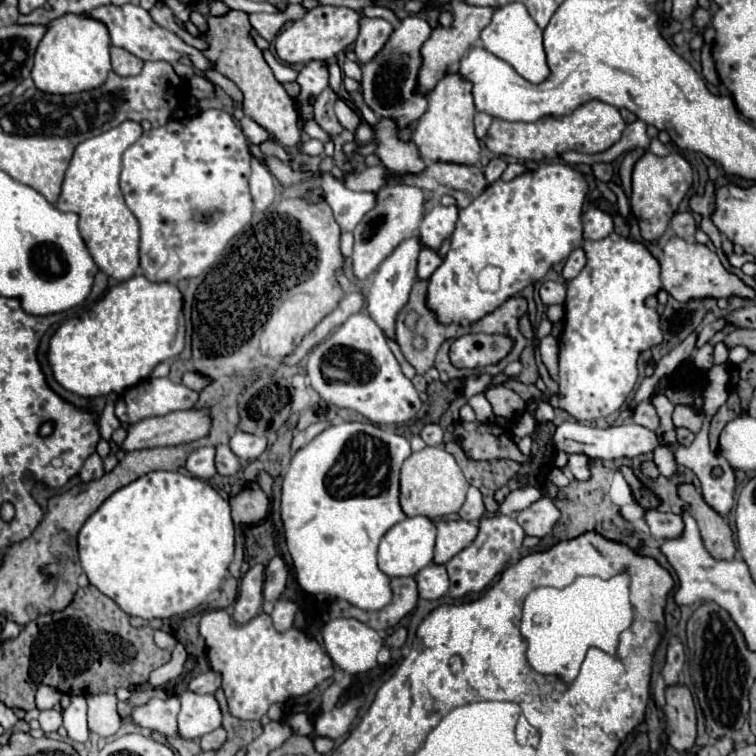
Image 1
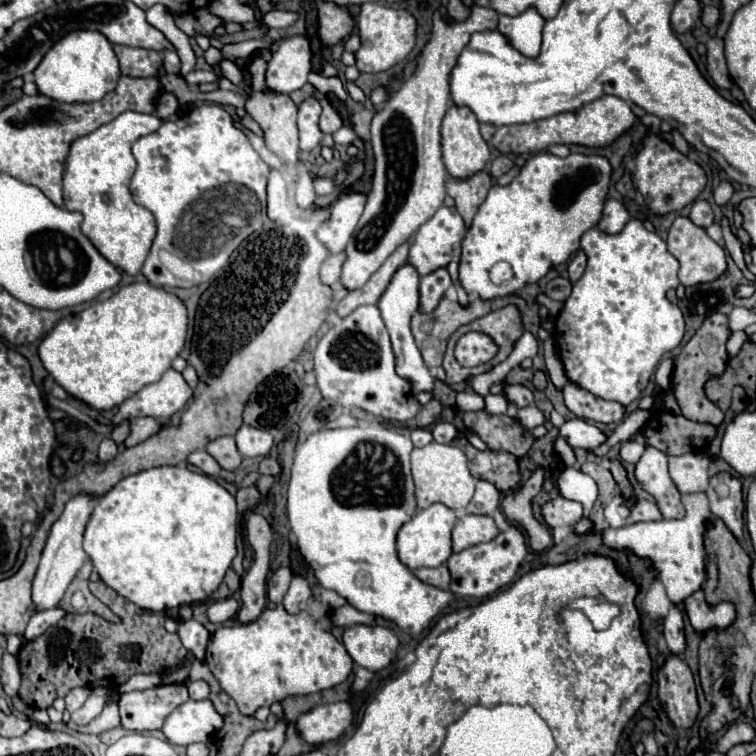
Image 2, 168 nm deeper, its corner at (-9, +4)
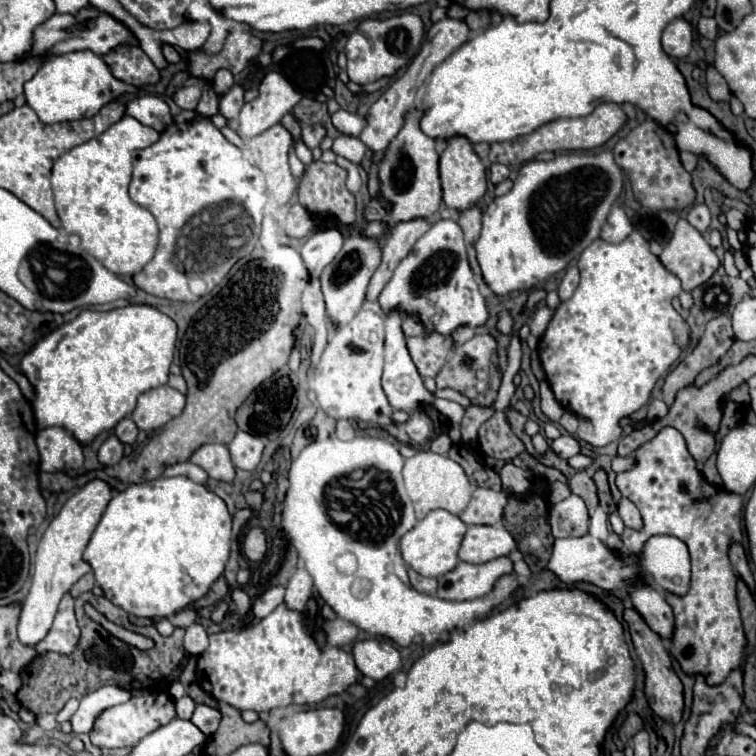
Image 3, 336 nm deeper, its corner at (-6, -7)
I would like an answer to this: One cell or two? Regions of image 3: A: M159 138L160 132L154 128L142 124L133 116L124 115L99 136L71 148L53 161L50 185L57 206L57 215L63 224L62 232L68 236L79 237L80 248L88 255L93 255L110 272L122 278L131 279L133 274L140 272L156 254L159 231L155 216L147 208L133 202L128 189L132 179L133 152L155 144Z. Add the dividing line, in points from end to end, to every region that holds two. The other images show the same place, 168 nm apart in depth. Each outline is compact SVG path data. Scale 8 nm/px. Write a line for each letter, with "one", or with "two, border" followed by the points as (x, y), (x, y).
A: one

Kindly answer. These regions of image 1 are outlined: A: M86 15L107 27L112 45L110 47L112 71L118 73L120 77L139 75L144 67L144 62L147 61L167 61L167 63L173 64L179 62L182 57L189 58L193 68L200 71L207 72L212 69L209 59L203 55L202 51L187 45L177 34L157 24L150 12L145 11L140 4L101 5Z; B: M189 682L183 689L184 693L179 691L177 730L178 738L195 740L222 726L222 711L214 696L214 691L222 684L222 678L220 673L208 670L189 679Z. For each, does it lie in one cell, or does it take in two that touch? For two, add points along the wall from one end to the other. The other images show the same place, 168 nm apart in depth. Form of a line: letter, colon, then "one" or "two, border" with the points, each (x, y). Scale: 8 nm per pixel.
A: two, border (112, 46), (125, 48), (144, 61)
B: two, border (185, 688), (193, 692), (213, 694)

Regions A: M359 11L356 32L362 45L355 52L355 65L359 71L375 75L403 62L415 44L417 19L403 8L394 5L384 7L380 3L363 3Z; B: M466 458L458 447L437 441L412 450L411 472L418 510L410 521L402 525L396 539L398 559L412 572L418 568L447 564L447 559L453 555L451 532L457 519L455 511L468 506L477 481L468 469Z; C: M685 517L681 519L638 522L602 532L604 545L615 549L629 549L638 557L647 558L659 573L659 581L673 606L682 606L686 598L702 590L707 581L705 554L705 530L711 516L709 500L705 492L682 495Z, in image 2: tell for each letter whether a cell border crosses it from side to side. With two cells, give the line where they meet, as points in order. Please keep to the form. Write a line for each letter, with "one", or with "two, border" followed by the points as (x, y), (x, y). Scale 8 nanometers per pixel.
A: one
B: two, border (418, 509), (426, 508), (434, 502), (441, 502), (454, 511)
C: one

